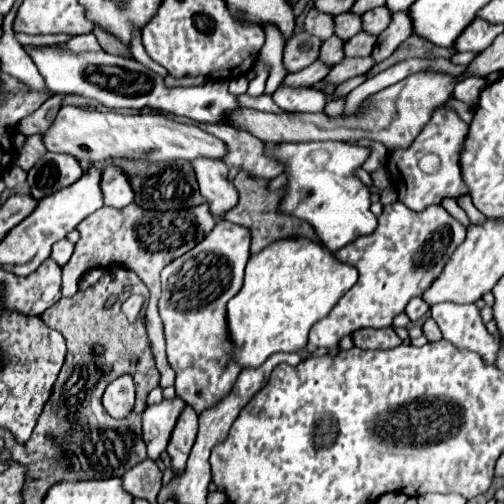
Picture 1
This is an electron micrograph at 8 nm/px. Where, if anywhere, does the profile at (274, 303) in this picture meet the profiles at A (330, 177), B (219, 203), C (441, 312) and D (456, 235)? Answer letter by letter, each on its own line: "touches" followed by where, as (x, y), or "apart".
A: touches (326, 247)
B: apart
C: apart
D: touches (339, 298)

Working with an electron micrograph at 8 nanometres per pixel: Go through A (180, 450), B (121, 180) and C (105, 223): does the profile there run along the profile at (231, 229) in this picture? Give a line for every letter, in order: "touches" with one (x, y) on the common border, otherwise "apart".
A: touches (193, 409)
B: apart
C: touches (160, 297)

